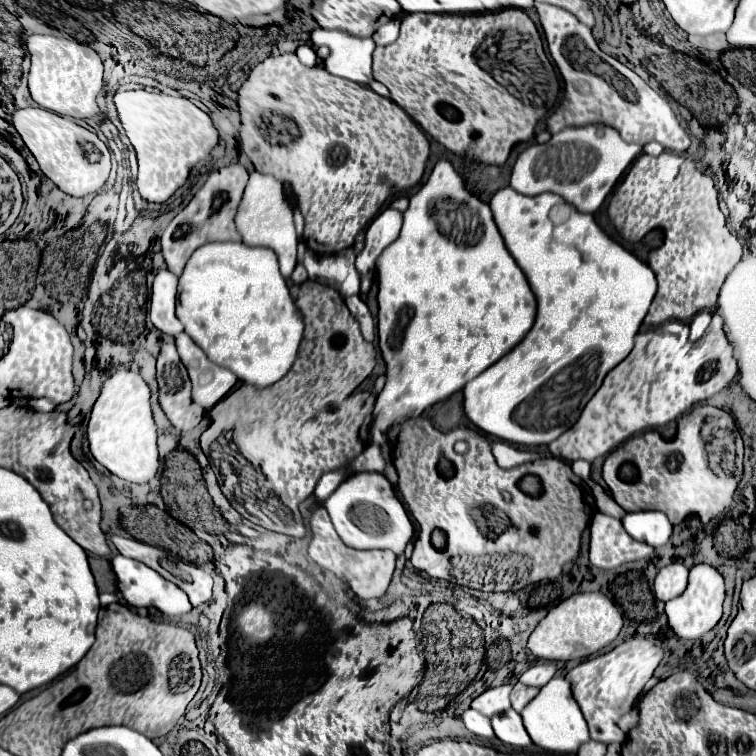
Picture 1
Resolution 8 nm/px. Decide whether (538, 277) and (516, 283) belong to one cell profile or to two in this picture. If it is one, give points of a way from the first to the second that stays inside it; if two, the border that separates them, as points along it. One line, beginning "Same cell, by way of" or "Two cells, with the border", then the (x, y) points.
Two cells, with the border (536, 319), (537, 299), (535, 293), (531, 290), (531, 285), (525, 274), (523, 274), (522, 268), (515, 262), (515, 259), (505, 246)

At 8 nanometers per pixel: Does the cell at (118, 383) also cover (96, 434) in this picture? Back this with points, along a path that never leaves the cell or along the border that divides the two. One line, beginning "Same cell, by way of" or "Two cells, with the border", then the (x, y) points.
Same cell, by way of (119, 413)

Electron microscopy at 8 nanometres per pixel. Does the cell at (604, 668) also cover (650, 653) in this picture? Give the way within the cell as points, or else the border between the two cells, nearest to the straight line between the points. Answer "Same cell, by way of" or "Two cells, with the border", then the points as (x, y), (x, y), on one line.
Same cell, by way of (627, 660)

